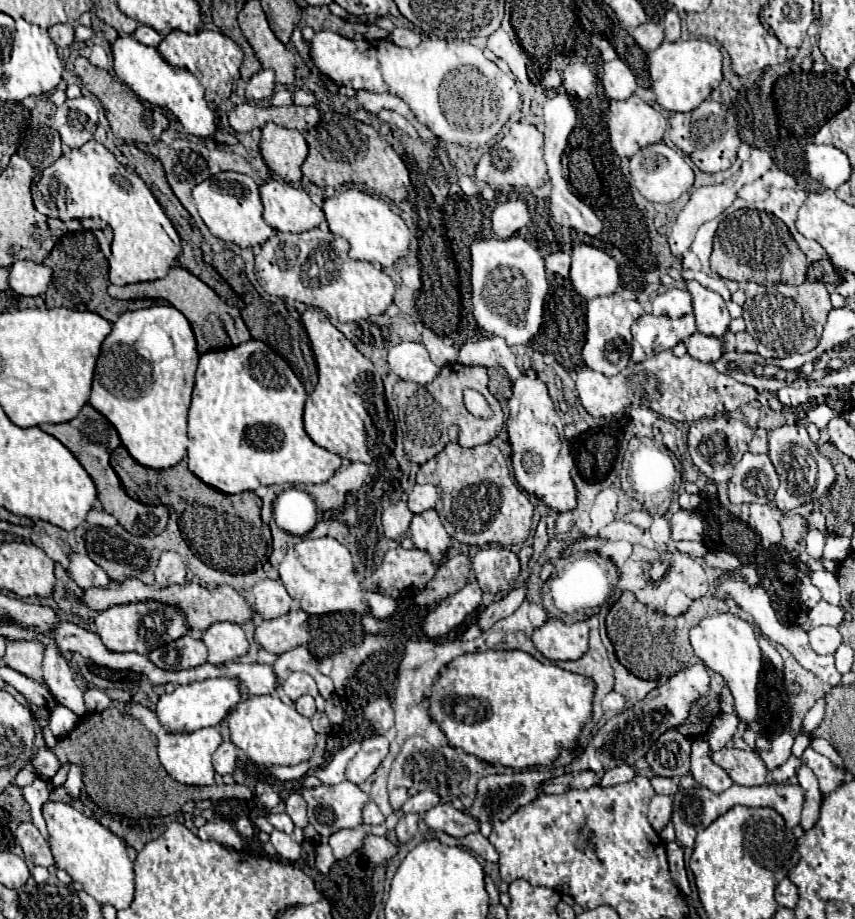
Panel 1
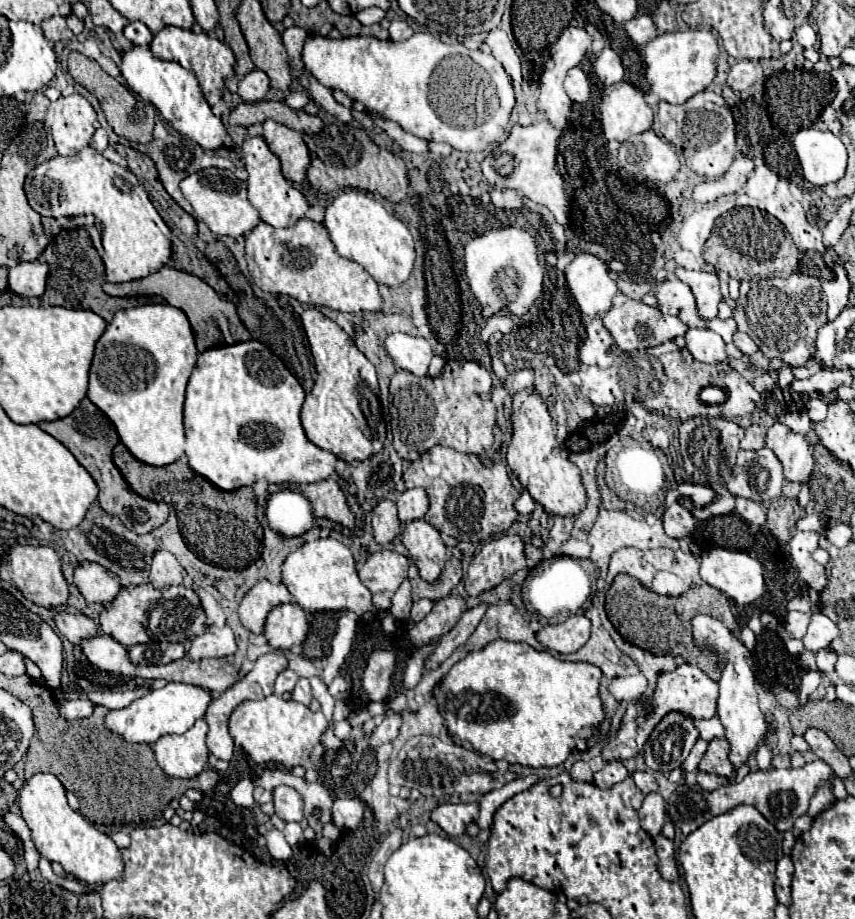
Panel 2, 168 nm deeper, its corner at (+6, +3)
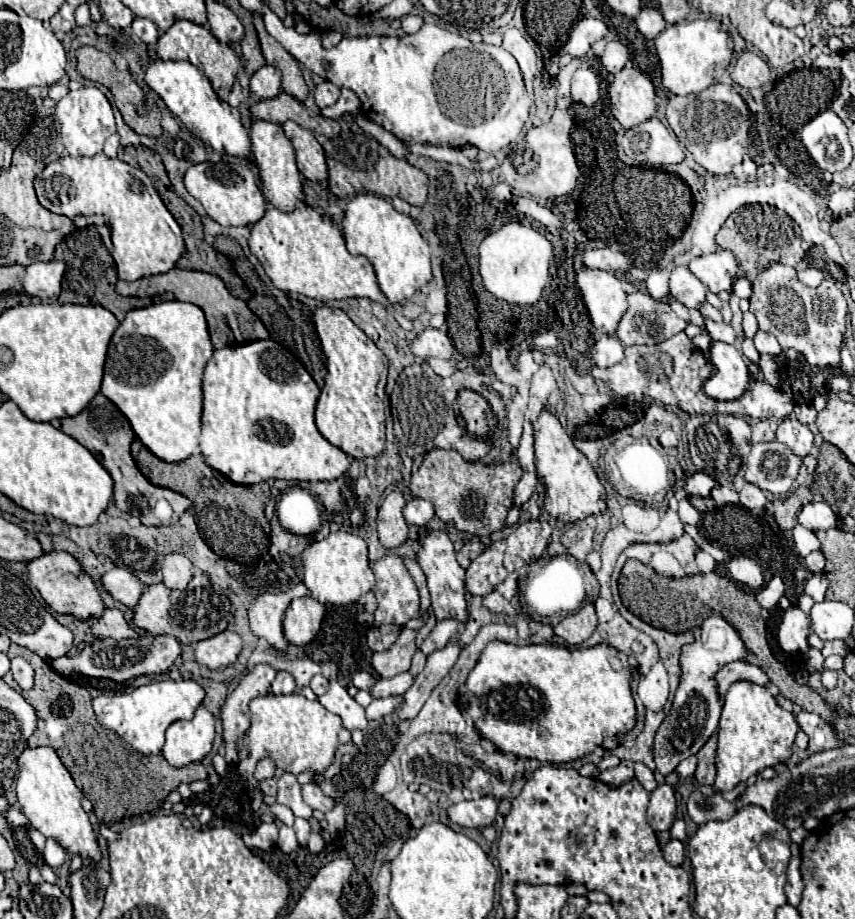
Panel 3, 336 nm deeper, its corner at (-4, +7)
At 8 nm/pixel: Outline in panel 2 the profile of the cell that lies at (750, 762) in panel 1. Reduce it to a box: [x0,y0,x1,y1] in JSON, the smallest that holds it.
[698,739,736,781]

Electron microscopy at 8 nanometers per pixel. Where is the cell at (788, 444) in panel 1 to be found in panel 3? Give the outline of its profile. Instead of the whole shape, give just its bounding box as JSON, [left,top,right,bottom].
[776,417,814,457]

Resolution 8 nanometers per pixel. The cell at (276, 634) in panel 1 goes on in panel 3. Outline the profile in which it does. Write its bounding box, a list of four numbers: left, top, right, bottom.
[284,597,326,645]

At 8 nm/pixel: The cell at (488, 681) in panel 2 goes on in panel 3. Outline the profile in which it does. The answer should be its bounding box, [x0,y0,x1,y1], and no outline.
[460,641,636,763]

